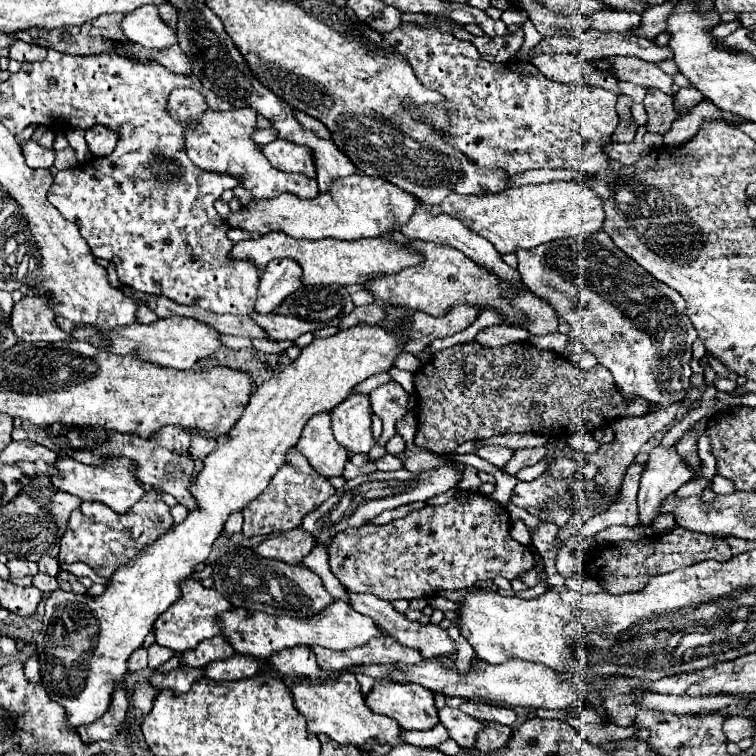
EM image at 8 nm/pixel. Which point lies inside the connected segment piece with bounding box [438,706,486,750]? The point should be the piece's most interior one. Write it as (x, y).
(464, 729)

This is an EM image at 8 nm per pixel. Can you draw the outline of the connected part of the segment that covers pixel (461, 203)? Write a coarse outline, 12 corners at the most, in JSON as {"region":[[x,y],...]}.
{"region":[[574,180],[442,200],[500,254],[588,236],[602,200]]}

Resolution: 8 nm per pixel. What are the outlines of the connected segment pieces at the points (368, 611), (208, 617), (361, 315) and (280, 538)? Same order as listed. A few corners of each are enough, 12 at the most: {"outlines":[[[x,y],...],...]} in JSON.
{"outlines":[[[348,592],[354,610],[374,618],[402,646],[426,658],[456,660],[444,628],[408,620],[388,600]],[[186,580],[182,598],[154,624],[156,642],[192,650],[222,634],[234,606],[214,588]],[[382,306],[354,308],[340,328],[352,324],[376,324],[386,318]],[[302,528],[262,540],[254,552],[300,566],[312,552]]]}

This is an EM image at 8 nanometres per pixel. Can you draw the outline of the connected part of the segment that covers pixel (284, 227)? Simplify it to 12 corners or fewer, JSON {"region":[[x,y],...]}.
{"region":[[356,174],[316,200],[252,200],[228,224],[306,240],[390,234],[420,200]]}

